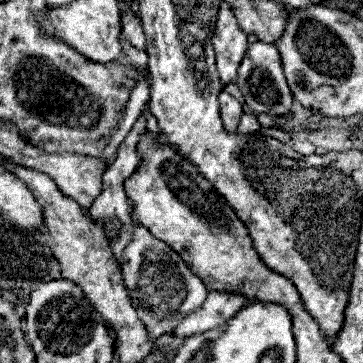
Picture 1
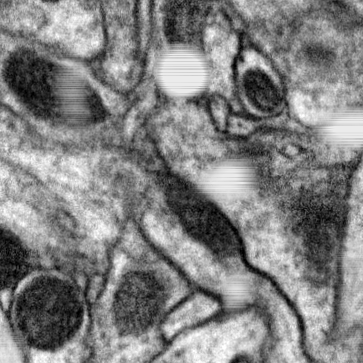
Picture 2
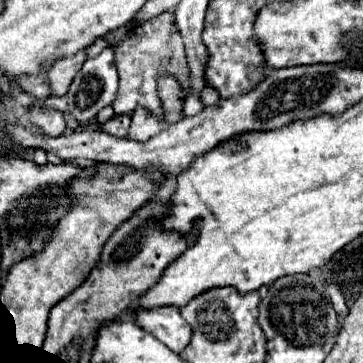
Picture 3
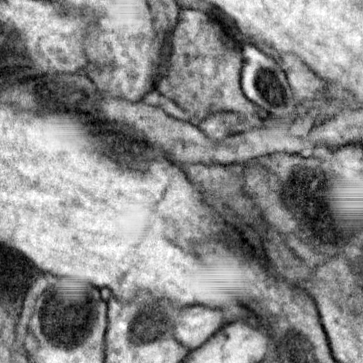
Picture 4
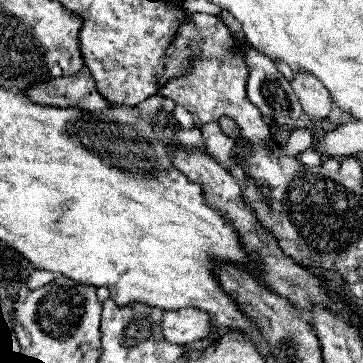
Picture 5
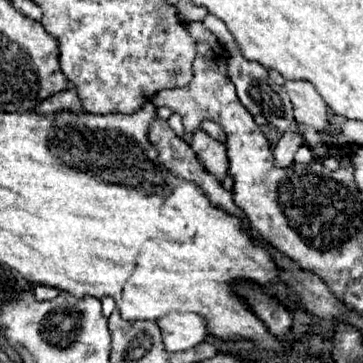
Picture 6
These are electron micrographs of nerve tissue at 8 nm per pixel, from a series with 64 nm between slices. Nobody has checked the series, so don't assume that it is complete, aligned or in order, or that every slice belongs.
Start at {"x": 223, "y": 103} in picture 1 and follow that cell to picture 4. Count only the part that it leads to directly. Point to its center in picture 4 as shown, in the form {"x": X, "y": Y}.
{"x": 213, "y": 128}

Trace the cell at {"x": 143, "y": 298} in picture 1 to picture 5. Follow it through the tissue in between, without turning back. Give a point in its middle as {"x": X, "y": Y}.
{"x": 136, "y": 356}

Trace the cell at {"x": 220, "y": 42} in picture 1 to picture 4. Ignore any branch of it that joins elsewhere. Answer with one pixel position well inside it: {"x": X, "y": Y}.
{"x": 203, "y": 76}

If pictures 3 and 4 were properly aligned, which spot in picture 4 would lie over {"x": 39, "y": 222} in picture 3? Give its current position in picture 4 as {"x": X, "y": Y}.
{"x": 324, "y": 214}

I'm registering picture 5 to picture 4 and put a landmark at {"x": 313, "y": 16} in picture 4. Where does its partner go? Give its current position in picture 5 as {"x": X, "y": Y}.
{"x": 320, "y": 24}

